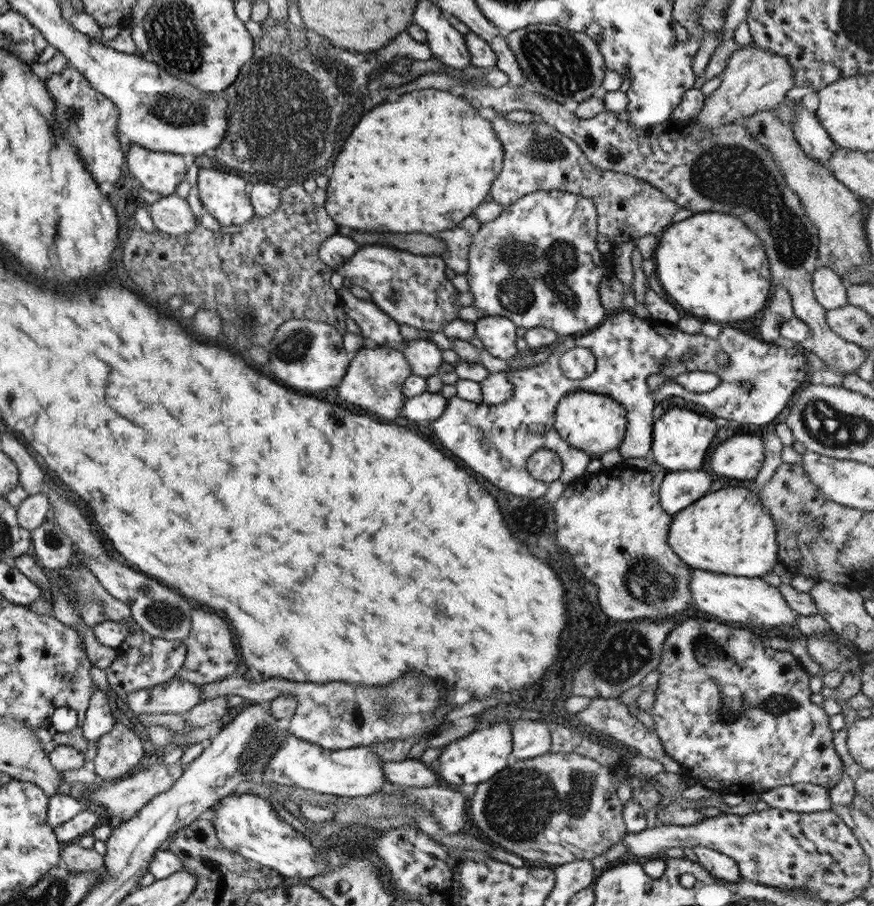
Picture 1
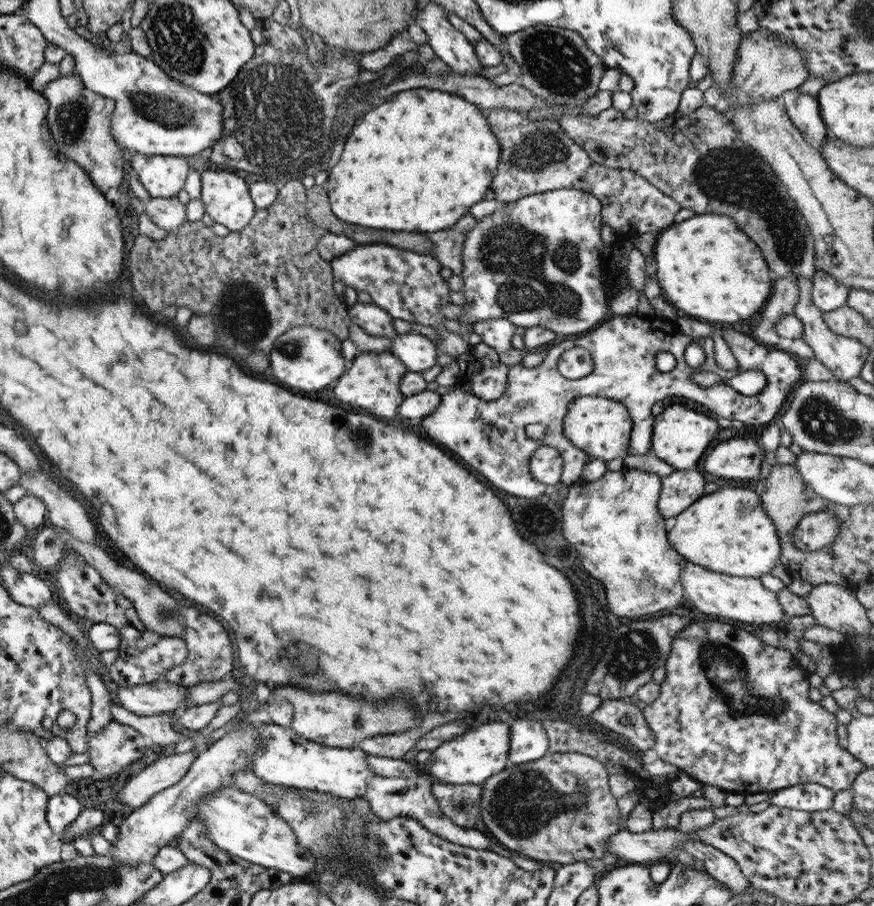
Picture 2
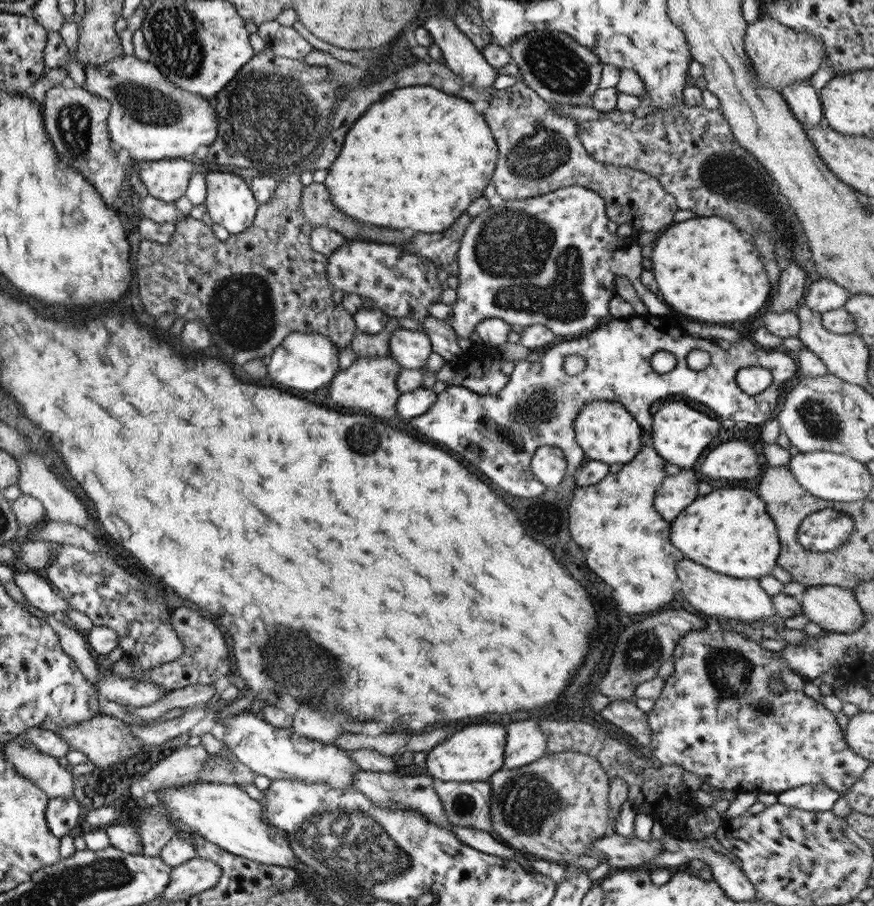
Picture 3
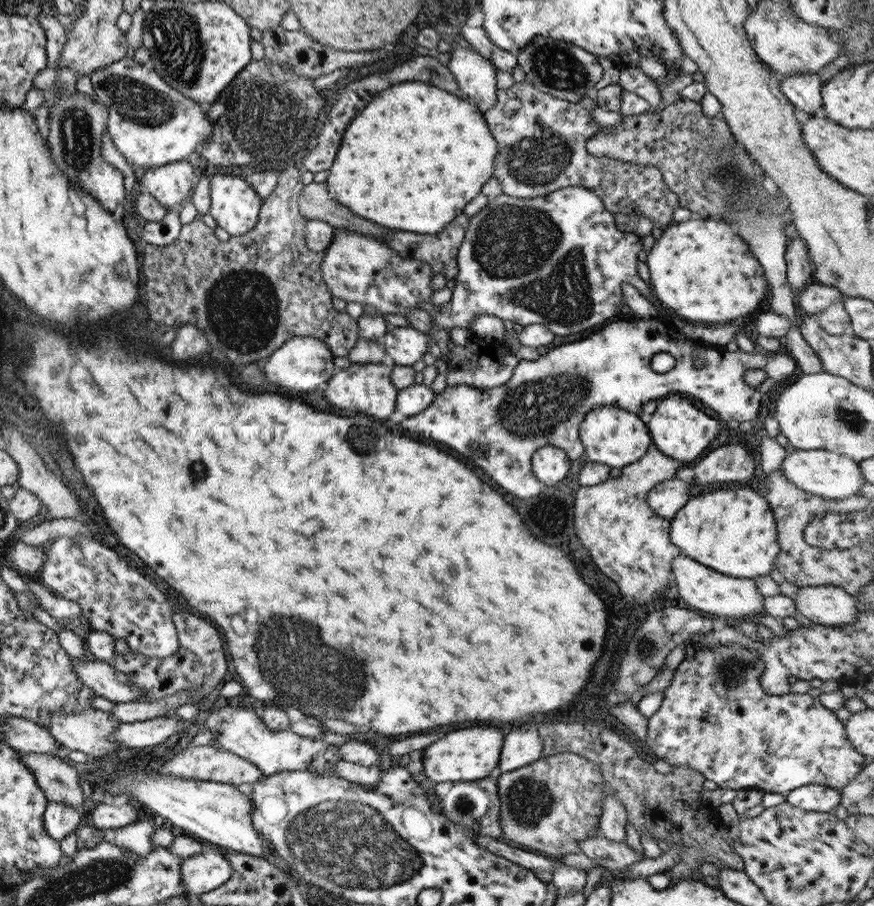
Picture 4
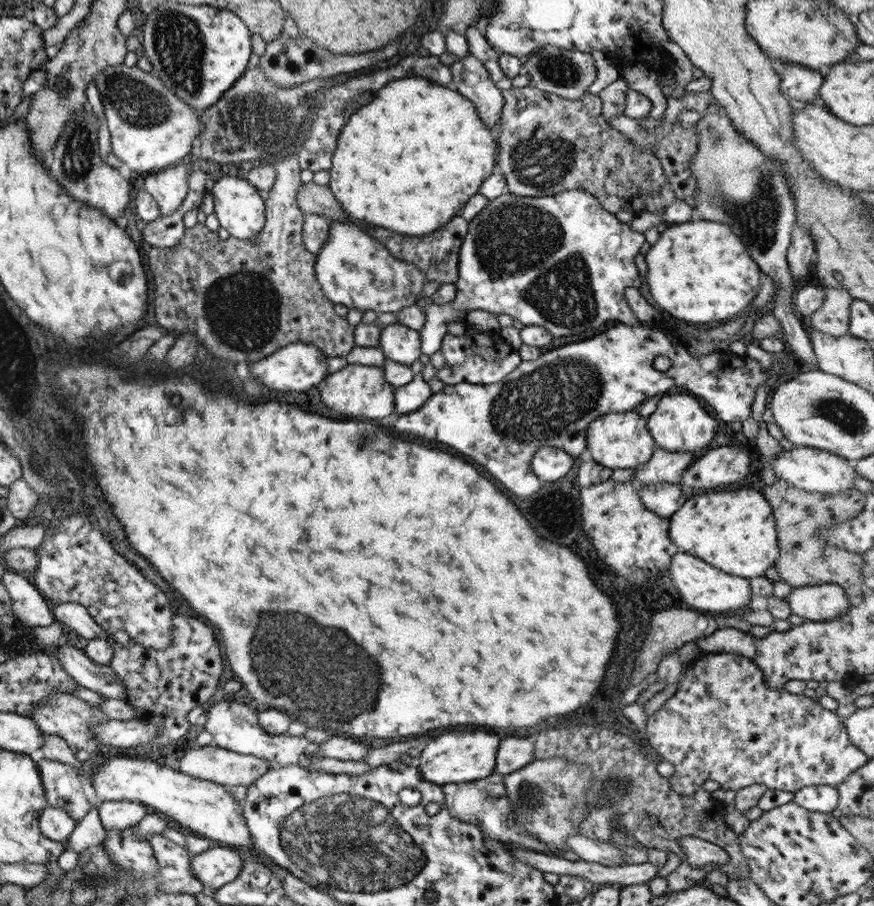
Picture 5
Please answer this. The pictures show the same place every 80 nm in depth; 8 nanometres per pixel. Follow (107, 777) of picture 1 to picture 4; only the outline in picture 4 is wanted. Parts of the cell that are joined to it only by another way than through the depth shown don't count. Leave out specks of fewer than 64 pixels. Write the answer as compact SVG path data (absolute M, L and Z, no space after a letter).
M85 709L79 713L53 713L45 728L67 751L79 750L90 758L103 758L118 749L113 731L120 722L111 713Z

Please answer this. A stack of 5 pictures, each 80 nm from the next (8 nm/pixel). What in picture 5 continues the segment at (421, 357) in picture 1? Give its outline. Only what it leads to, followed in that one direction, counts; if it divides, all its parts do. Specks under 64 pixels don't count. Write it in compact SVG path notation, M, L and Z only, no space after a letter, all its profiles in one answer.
M399 323L381 325L378 347L384 358L395 363L410 365L419 359L420 334Z

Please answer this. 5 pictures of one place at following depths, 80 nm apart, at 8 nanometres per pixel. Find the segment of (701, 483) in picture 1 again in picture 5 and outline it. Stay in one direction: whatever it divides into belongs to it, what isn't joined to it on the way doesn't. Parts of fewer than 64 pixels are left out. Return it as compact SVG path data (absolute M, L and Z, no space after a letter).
M651 482L638 489L641 504L663 518L670 517L687 500L685 489L678 482Z

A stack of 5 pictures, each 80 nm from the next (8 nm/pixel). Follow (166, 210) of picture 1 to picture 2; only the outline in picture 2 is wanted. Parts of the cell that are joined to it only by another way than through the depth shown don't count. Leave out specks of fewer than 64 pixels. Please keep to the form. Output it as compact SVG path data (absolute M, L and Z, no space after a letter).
M177 197L153 198L144 202L145 214L153 224L170 233L185 223L185 206Z

